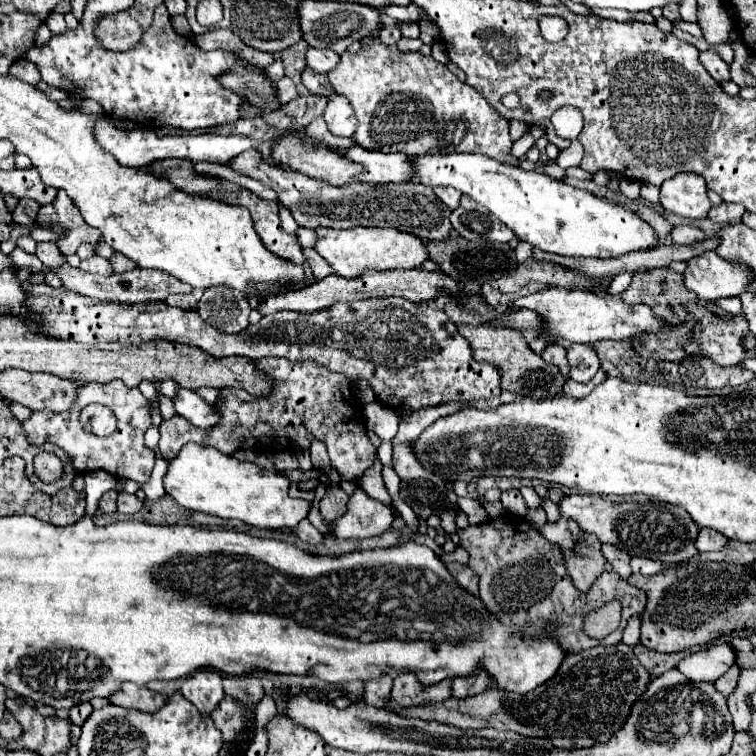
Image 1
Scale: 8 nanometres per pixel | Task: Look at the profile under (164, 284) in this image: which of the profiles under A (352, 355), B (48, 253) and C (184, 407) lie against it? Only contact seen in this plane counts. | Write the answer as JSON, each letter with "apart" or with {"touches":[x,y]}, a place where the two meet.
{"A":{"touches":[109,300]},"B":{"touches":[57,266]},"C":"apart"}

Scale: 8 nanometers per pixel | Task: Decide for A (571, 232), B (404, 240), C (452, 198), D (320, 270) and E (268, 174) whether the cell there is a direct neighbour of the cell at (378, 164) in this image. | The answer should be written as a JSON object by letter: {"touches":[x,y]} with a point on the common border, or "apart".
{"A":{"touches":[410,167]},"B":"apart","C":"apart","D":"apart","E":{"touches":[384,182]}}

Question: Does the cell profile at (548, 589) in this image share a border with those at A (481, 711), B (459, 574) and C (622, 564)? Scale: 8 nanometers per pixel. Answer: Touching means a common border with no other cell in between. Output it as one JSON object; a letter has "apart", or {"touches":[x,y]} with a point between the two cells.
{"A":{"touches":[593,647]},"B":{"touches":[477,576]},"C":{"touches":[618,574]}}

